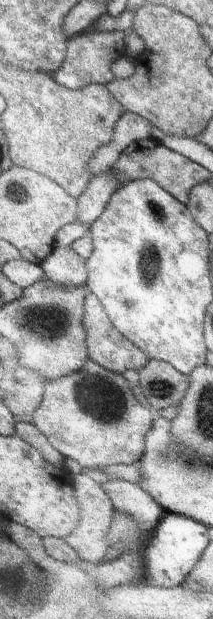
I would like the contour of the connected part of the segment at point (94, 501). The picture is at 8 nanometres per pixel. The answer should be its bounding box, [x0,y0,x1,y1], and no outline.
[65,472,114,564]

